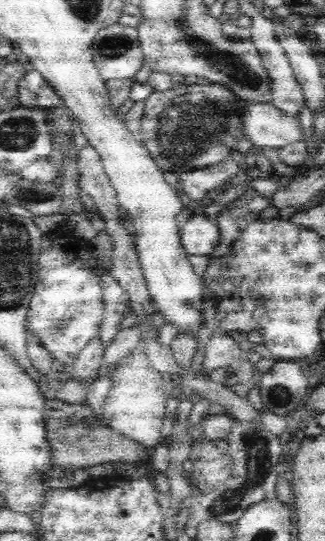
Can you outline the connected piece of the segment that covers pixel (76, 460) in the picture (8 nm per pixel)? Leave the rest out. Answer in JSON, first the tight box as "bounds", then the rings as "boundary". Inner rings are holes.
{"bounds":[43,395,150,474],"boundary":[[[47,395],[43,418],[53,459],[52,466],[64,468],[68,474],[76,469],[86,469],[96,465],[130,465],[150,458],[144,446],[121,436],[98,420],[85,402],[71,405]]]}

